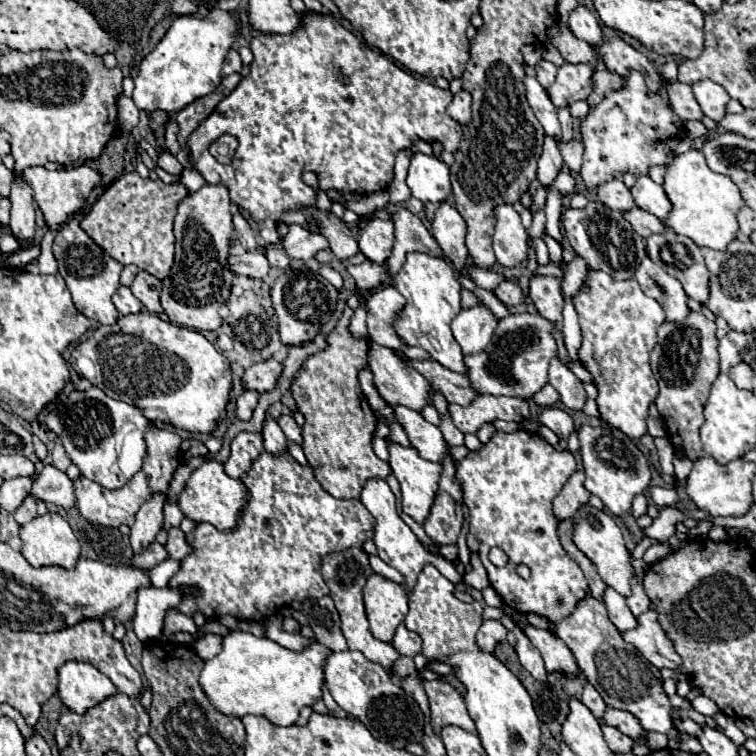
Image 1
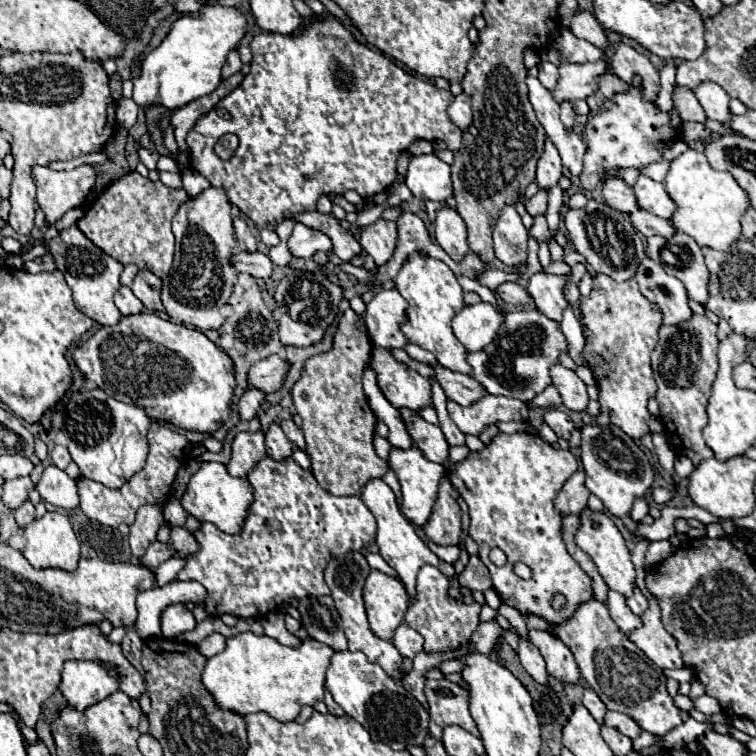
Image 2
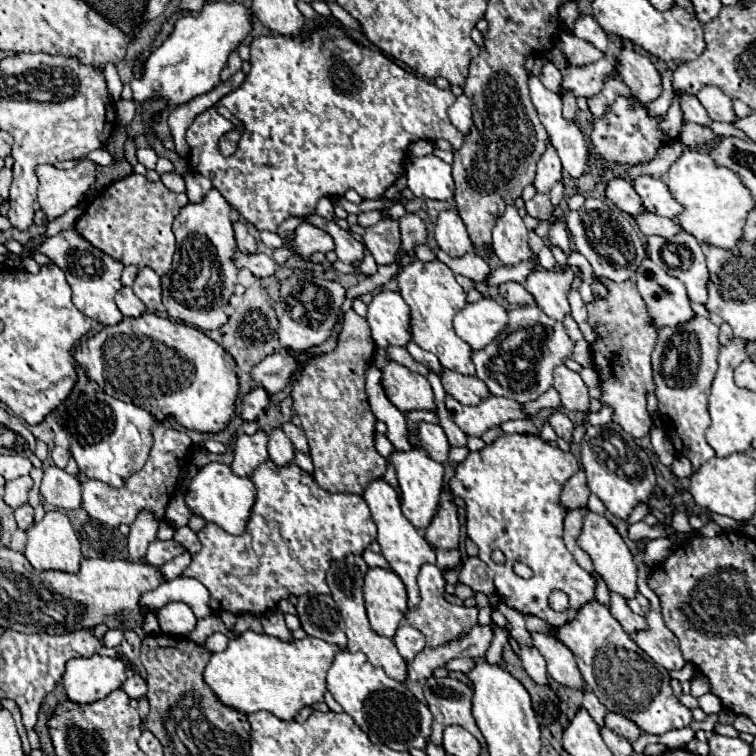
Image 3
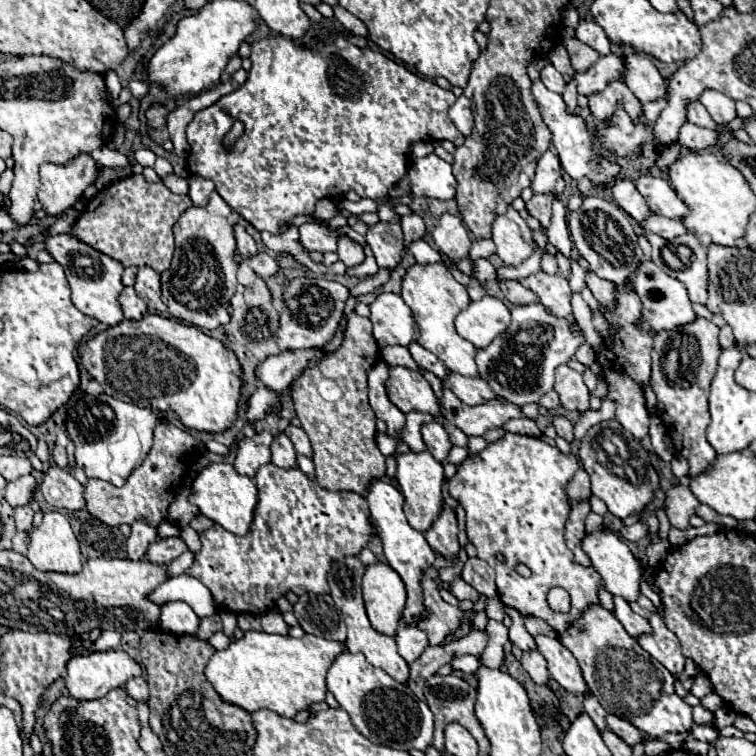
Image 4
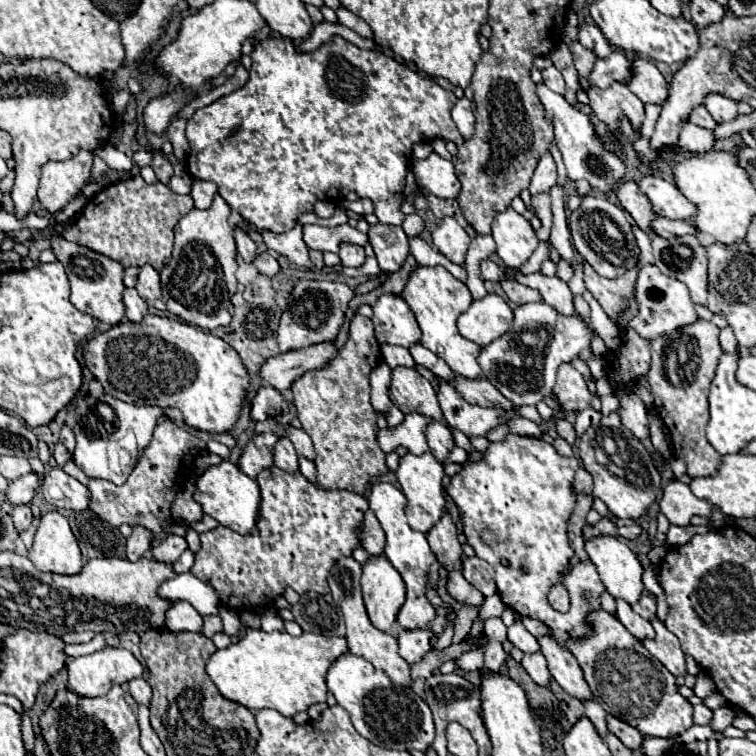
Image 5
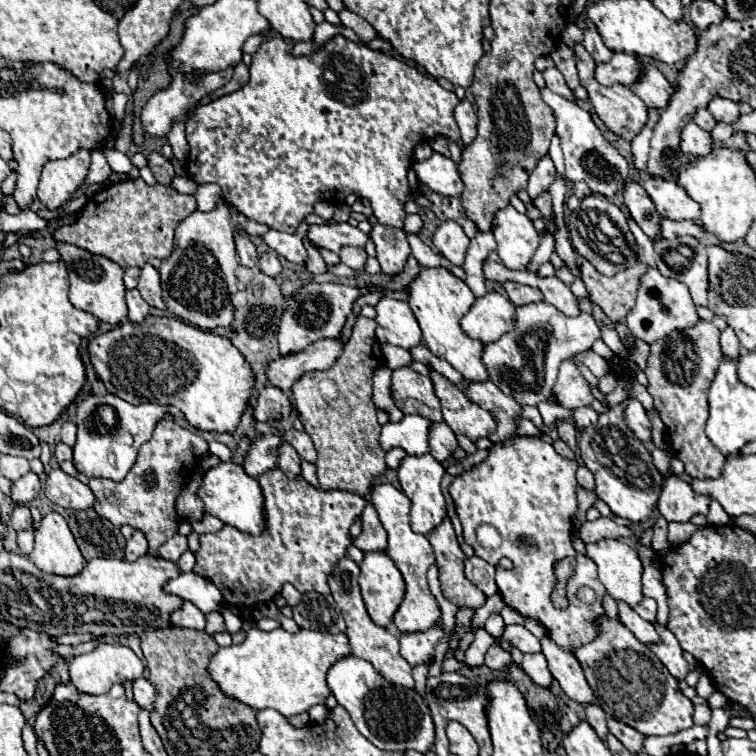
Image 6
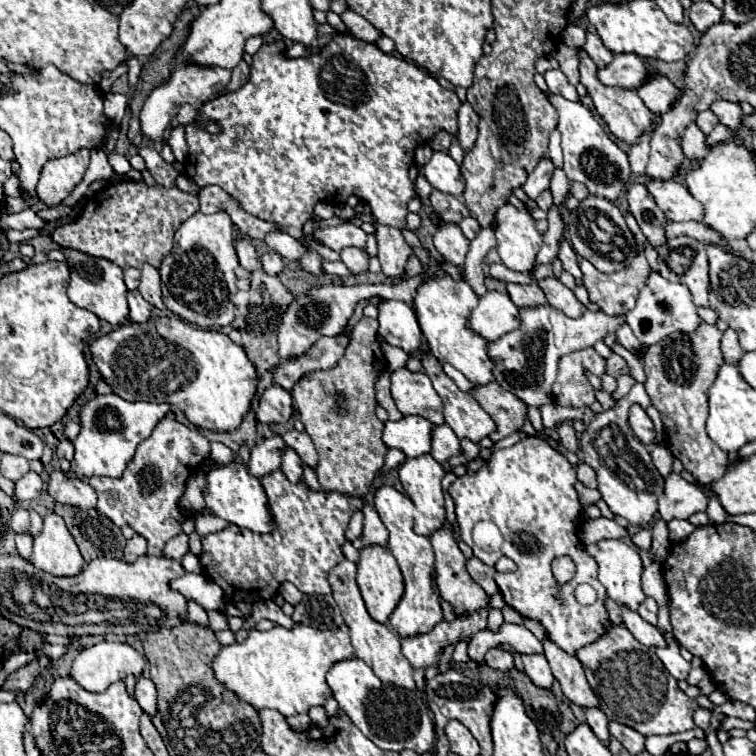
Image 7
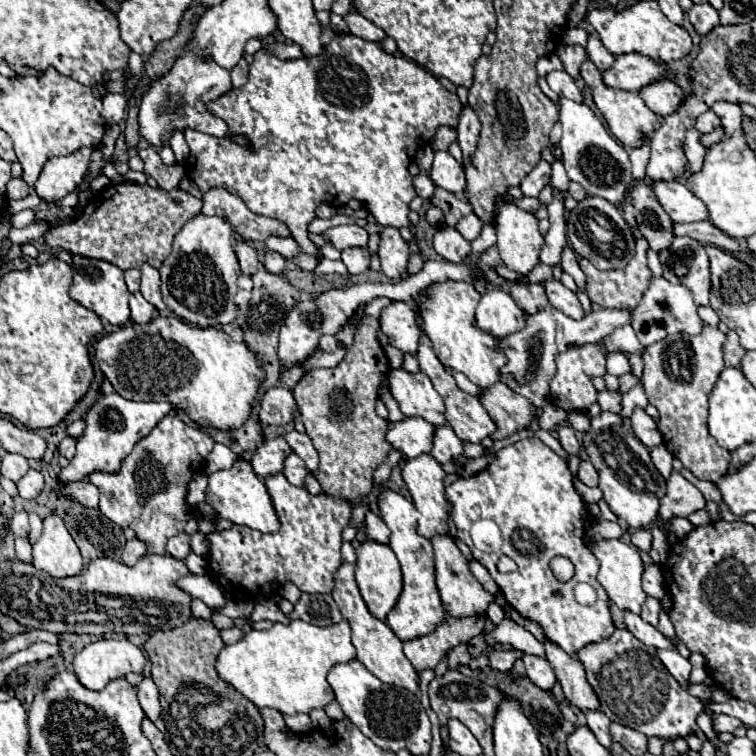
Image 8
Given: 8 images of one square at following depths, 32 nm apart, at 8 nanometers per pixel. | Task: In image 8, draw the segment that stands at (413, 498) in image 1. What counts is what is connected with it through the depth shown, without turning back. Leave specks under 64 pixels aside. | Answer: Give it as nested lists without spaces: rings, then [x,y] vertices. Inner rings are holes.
[[[420,454],[418,458],[412,458],[406,462],[404,470],[402,470],[404,482],[414,498],[414,506],[420,512],[418,518],[418,534],[424,538],[432,538],[436,534],[448,534],[448,502],[444,498],[444,478],[446,472],[442,470],[442,466],[434,460],[434,456],[430,454]]]

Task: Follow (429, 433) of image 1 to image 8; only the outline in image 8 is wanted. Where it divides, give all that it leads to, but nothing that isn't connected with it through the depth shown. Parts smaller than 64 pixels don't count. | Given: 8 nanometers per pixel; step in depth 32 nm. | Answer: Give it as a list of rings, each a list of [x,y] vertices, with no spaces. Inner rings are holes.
[[[440,426],[436,428],[434,434],[434,448],[430,452],[440,464],[446,464],[454,458],[460,458],[464,454],[462,442],[460,438],[454,434],[454,430],[450,426]]]

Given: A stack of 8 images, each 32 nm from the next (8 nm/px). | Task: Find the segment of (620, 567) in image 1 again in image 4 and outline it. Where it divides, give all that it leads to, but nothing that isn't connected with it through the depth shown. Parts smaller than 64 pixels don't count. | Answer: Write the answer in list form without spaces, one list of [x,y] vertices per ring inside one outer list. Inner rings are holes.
[[[590,512],[586,518],[586,534],[582,540],[582,550],[590,556],[592,566],[600,574],[606,590],[612,596],[622,596],[626,602],[636,602],[640,596],[640,578],[642,578],[642,566],[630,552],[630,548],[620,542],[620,536],[616,532],[608,532],[604,528],[604,518],[596,512]]]

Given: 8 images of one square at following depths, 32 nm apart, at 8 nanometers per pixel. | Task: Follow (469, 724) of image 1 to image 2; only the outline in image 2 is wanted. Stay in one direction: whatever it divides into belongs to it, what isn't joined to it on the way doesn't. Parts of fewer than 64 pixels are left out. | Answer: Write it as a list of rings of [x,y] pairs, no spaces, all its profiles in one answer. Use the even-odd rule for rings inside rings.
[[[446,678],[442,680],[426,680],[426,688],[424,688],[426,700],[428,700],[428,710],[432,716],[432,726],[430,726],[430,734],[440,740],[442,738],[442,730],[450,724],[462,726],[464,730],[468,730],[470,734],[480,738],[480,732],[470,716],[468,710],[468,700],[470,700],[470,692]]]

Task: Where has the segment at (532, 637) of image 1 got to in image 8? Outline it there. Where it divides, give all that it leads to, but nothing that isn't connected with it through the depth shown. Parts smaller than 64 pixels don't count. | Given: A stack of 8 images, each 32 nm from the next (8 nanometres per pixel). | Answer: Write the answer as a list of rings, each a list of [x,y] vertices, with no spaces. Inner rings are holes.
[[[550,640],[544,642],[546,648],[546,660],[550,662],[558,682],[562,684],[562,690],[568,698],[568,702],[582,712],[586,710],[600,710],[598,696],[594,694],[592,686],[586,680],[586,672],[582,668],[582,662],[578,658],[568,656],[560,646],[552,644]]]

